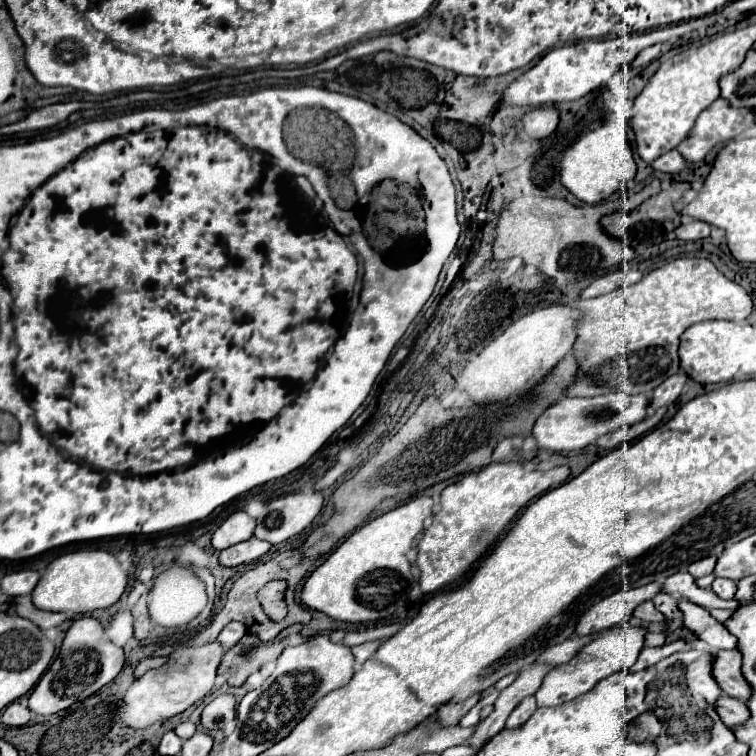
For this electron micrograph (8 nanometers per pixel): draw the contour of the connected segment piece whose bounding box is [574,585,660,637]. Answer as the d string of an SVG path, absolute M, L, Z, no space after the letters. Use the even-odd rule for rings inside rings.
M644 585L638 589L618 591L598 601L590 609L586 609L586 613L576 623L574 635L586 637L586 635L594 635L604 629L616 627L620 623L626 623L632 617L632 611L636 605L640 605L642 601L654 599L654 595L658 593L660 593L660 585Z

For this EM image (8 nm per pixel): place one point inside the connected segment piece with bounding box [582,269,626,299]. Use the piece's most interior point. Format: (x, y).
(607, 284)

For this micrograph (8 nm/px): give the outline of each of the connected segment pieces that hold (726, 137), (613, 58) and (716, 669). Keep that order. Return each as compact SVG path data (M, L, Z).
M716 99L708 109L704 109L688 137L676 147L688 165L698 163L706 153L718 143L736 139L744 129L754 123L752 109L730 109L726 101Z
M682 24L668 25L662 28L642 33L642 35L622 35L622 37L606 39L606 41L604 39L600 39L600 41L590 39L590 41L580 41L576 45L556 47L556 49L548 51L520 79L516 79L506 89L504 99L510 105L524 105L524 107L540 107L540 105L554 105L554 103L562 103L562 101L580 99L586 93L598 89L606 81L610 81L614 77L614 73L624 69L628 63L632 63L642 49L662 43L662 41L682 38Z
M736 649L714 653L712 659L714 681L722 687L722 693L746 701L746 697L750 697L750 685L746 685L740 667L742 667L742 655Z

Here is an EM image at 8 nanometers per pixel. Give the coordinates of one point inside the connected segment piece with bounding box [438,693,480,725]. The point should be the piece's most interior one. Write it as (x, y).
(450, 713)

